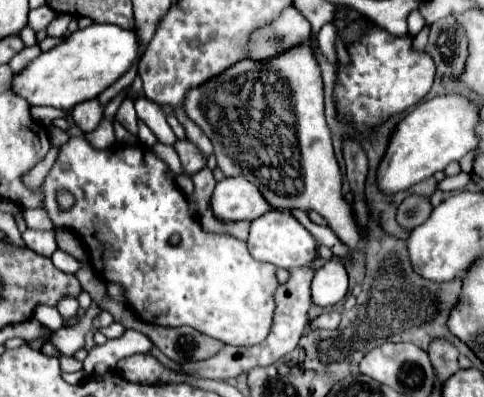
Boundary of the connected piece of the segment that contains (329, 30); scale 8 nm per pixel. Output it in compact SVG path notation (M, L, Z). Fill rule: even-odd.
M326 23L318 33L318 43L322 53L335 66L338 66L338 59L335 52L336 27L333 23Z

